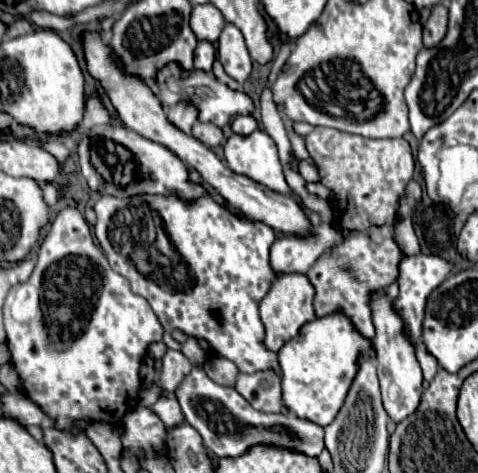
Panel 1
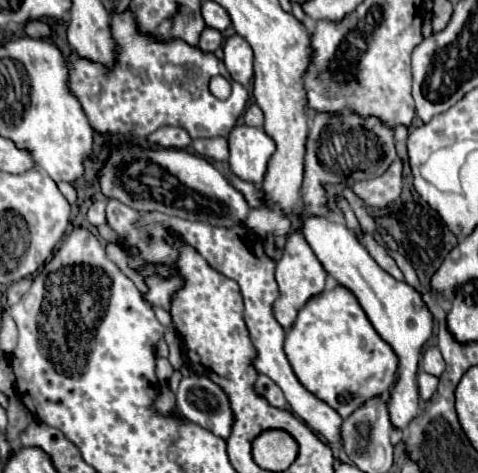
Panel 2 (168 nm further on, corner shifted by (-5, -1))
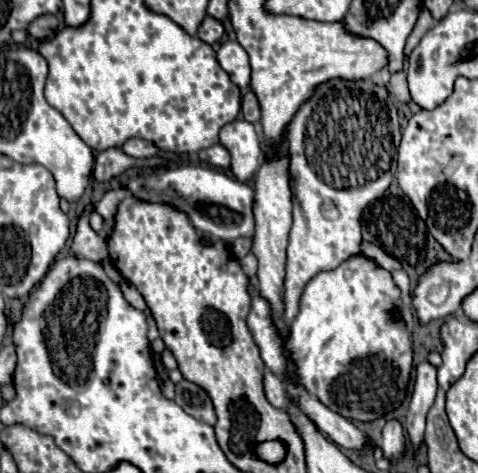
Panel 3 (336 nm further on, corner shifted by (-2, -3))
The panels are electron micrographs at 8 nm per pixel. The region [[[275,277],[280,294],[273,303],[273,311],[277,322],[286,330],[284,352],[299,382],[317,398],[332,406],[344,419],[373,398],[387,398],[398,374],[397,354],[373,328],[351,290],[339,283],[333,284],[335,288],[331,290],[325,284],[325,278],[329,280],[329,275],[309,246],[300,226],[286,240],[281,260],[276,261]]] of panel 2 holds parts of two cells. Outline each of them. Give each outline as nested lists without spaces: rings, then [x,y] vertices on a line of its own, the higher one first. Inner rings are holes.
[[[297,226],[286,240],[281,260],[276,261],[275,277],[280,294],[273,303],[273,311],[277,322],[287,331],[309,298],[326,290],[328,284],[325,284],[325,278],[329,280],[328,273],[309,246],[300,226]]]
[[[339,283],[333,286],[333,290],[327,287],[309,298],[307,304],[299,310],[297,319],[286,331],[284,352],[299,382],[346,419],[359,407],[363,407],[365,402],[389,396],[398,374],[399,360],[393,348],[373,328],[355,294]]]

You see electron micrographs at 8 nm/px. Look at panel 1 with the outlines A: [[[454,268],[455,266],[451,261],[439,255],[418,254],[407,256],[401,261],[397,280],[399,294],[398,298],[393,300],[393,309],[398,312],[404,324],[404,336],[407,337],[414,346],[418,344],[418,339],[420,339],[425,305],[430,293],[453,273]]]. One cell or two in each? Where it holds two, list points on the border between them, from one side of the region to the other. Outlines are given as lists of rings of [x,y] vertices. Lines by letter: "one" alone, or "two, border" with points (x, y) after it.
A: one

